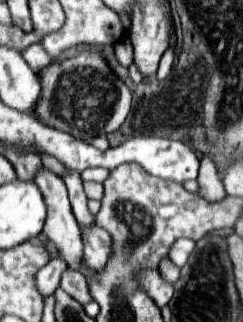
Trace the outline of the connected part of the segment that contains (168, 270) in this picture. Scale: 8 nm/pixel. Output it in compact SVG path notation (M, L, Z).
M163 258L163 268L159 268L159 272L165 278L165 282L169 282L169 284L173 284L179 278L179 268L169 258Z

